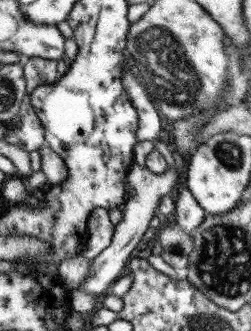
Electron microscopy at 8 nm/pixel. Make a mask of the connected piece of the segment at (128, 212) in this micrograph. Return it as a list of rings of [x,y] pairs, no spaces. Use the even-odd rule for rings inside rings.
[[[132,163],[126,176],[127,186],[132,186],[133,195],[127,196],[122,205],[121,220],[114,226],[114,233],[110,243],[94,259],[88,263],[85,280],[78,286],[87,294],[101,294],[111,286],[111,283],[121,276],[126,270],[128,259],[141,244],[140,239],[148,228],[149,220],[153,218],[160,199],[170,194],[171,188],[177,182],[177,173],[173,167],[167,167],[161,174],[153,174],[146,166],[140,167]]]

